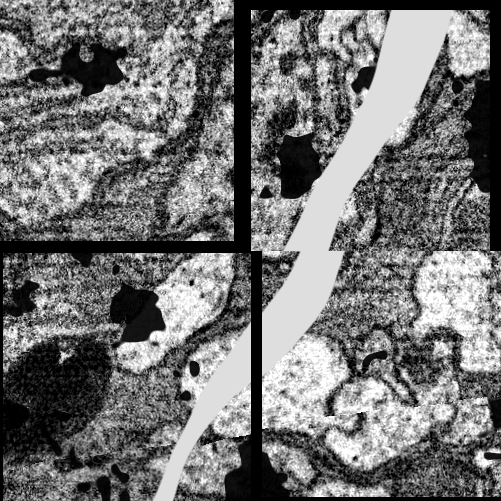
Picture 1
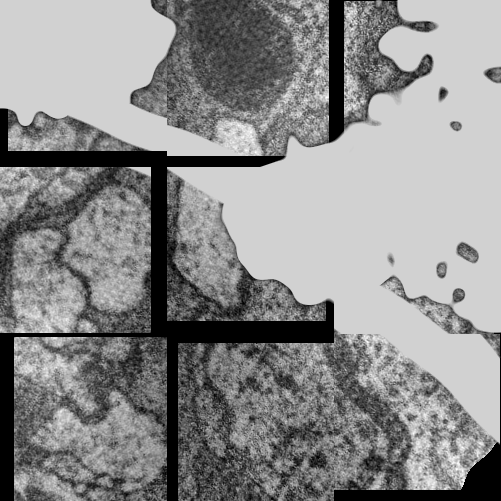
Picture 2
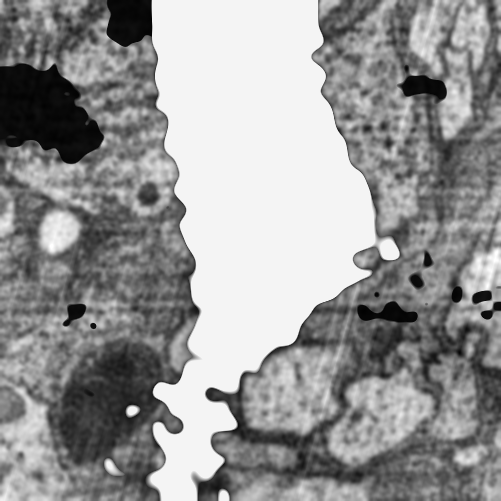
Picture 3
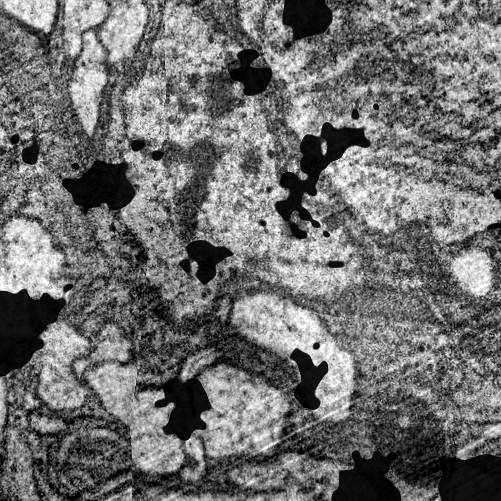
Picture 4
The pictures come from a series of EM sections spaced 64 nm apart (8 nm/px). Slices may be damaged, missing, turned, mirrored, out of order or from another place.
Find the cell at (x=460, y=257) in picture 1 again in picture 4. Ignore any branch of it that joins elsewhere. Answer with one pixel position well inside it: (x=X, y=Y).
(x=30, y=266)

